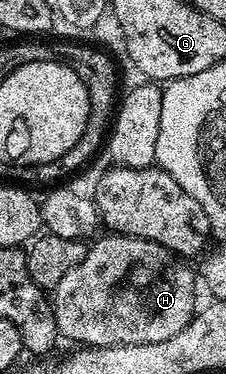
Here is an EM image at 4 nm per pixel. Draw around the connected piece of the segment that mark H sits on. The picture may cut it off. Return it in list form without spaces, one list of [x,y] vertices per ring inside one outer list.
[[[114,233],[104,234],[104,239],[96,238],[90,244],[85,253],[85,257],[81,261],[81,265],[73,265],[73,269],[69,269],[69,273],[65,273],[65,277],[61,277],[61,281],[55,286],[53,292],[53,306],[55,308],[55,324],[59,330],[60,336],[65,340],[72,339],[75,345],[86,345],[88,347],[112,347],[113,345],[149,345],[153,341],[169,341],[169,337],[181,333],[181,329],[185,329],[185,325],[189,325],[192,315],[197,310],[195,304],[195,279],[197,283],[197,275],[186,267],[184,260],[180,256],[173,254],[169,249],[165,249],[165,245],[154,243],[148,239],[141,237],[133,237],[132,235],[116,235]]]

